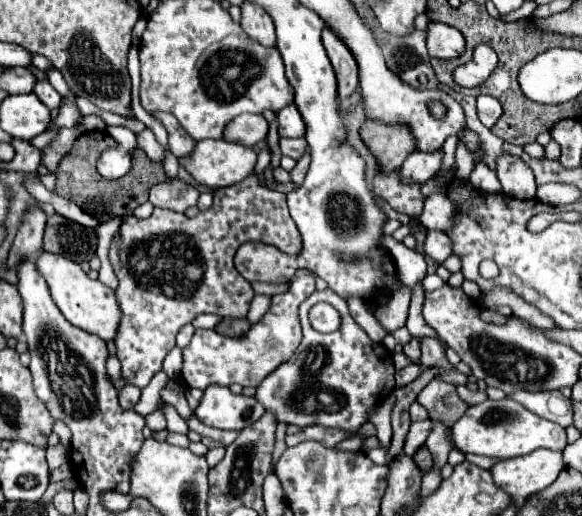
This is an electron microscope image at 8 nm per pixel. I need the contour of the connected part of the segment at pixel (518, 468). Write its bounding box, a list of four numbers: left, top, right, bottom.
[490,449,564,499]

